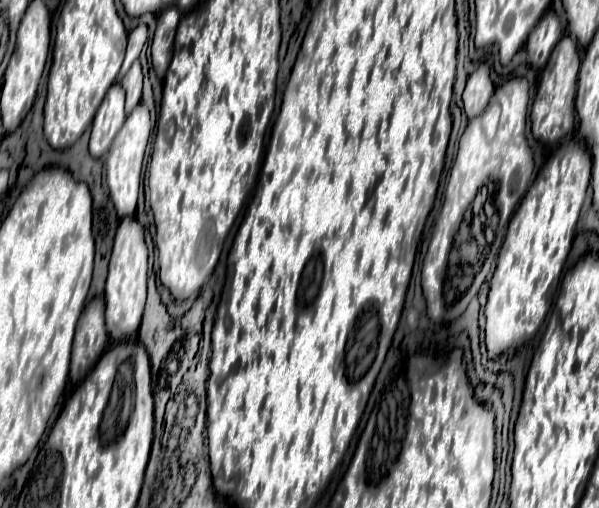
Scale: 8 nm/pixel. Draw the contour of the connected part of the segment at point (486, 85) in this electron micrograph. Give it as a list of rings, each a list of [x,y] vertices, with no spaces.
[[[481,64],[475,72],[469,74],[467,78],[467,86],[463,92],[463,106],[465,106],[465,114],[469,118],[481,114],[493,94],[495,86],[489,78],[489,68],[487,64]]]

